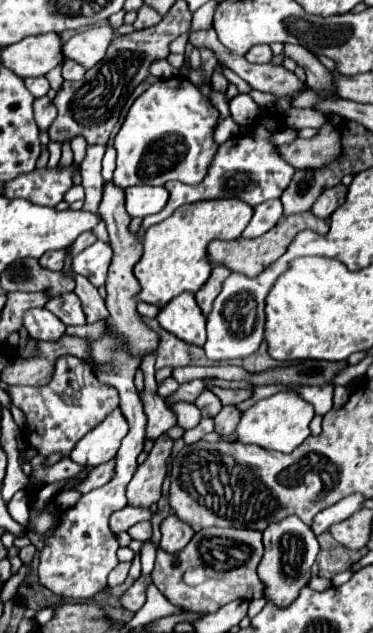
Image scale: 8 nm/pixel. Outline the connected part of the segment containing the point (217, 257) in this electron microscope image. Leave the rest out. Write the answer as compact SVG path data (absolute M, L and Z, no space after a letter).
M306 211L306 215L292 215L292 219L280 219L280 223L272 231L268 231L262 237L256 237L256 239L238 237L234 241L212 241L208 245L208 259L210 259L212 265L224 265L232 273L242 273L246 277L258 277L266 267L270 267L276 259L280 259L286 253L288 245L304 229L312 229L314 233L326 235L328 223L324 219L316 219L310 211Z

